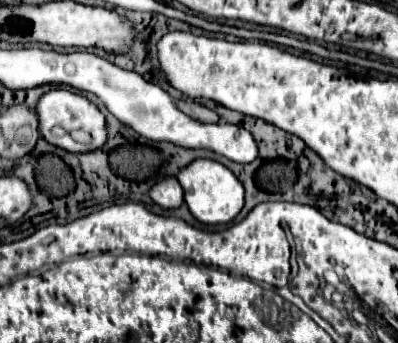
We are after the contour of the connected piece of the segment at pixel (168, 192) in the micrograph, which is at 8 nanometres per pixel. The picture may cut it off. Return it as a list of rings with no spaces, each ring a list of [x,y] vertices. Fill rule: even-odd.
[[[166,176],[160,182],[156,182],[150,188],[150,198],[162,208],[178,208],[184,202],[182,188],[174,176]]]

